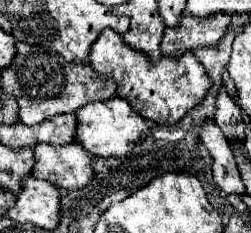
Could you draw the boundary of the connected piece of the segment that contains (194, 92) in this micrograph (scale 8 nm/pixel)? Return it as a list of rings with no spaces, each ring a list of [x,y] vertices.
[[[105,29],[105,33],[101,33],[101,37],[93,43],[89,63],[95,73],[111,75],[117,81],[117,97],[129,101],[135,113],[155,123],[177,123],[205,97],[211,87],[211,79],[207,77],[203,65],[195,59],[193,51],[185,51],[179,61],[175,57],[161,57],[153,61],[151,57],[145,57],[145,53],[129,49],[129,45],[123,43],[123,37],[113,29]]]

